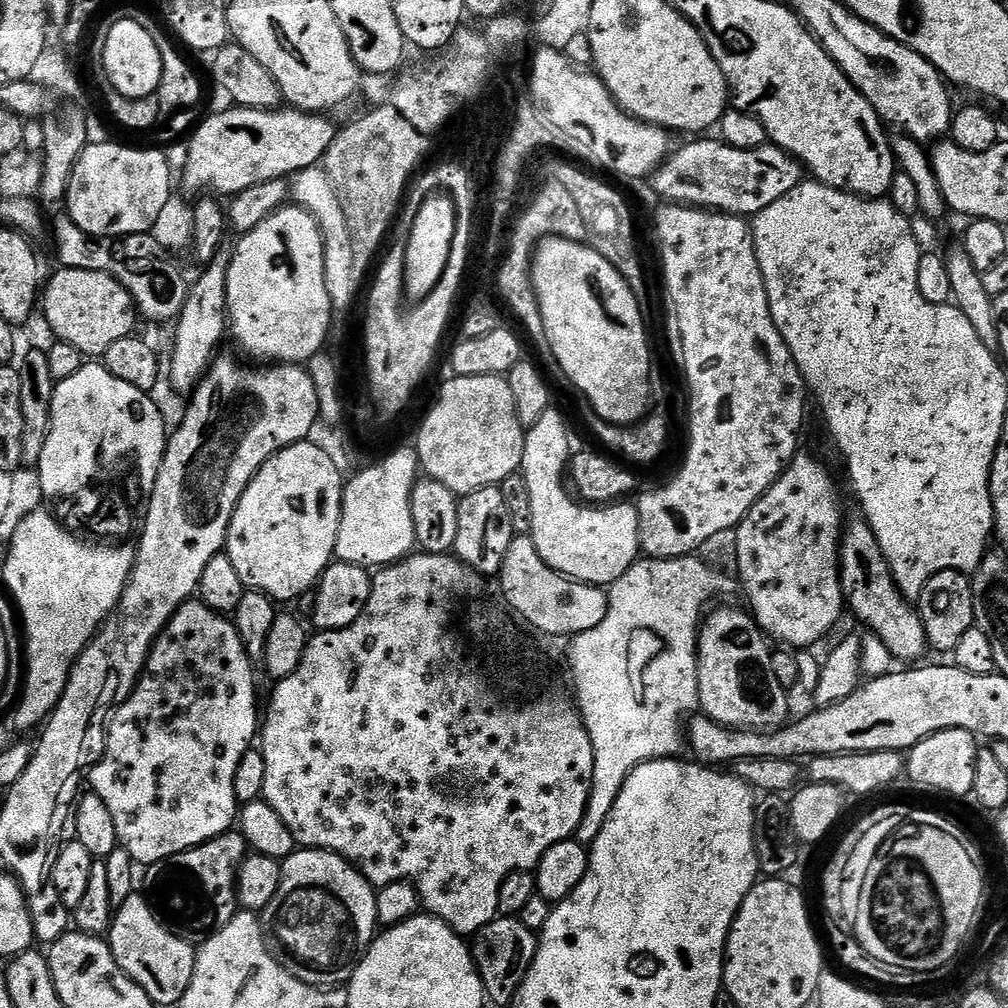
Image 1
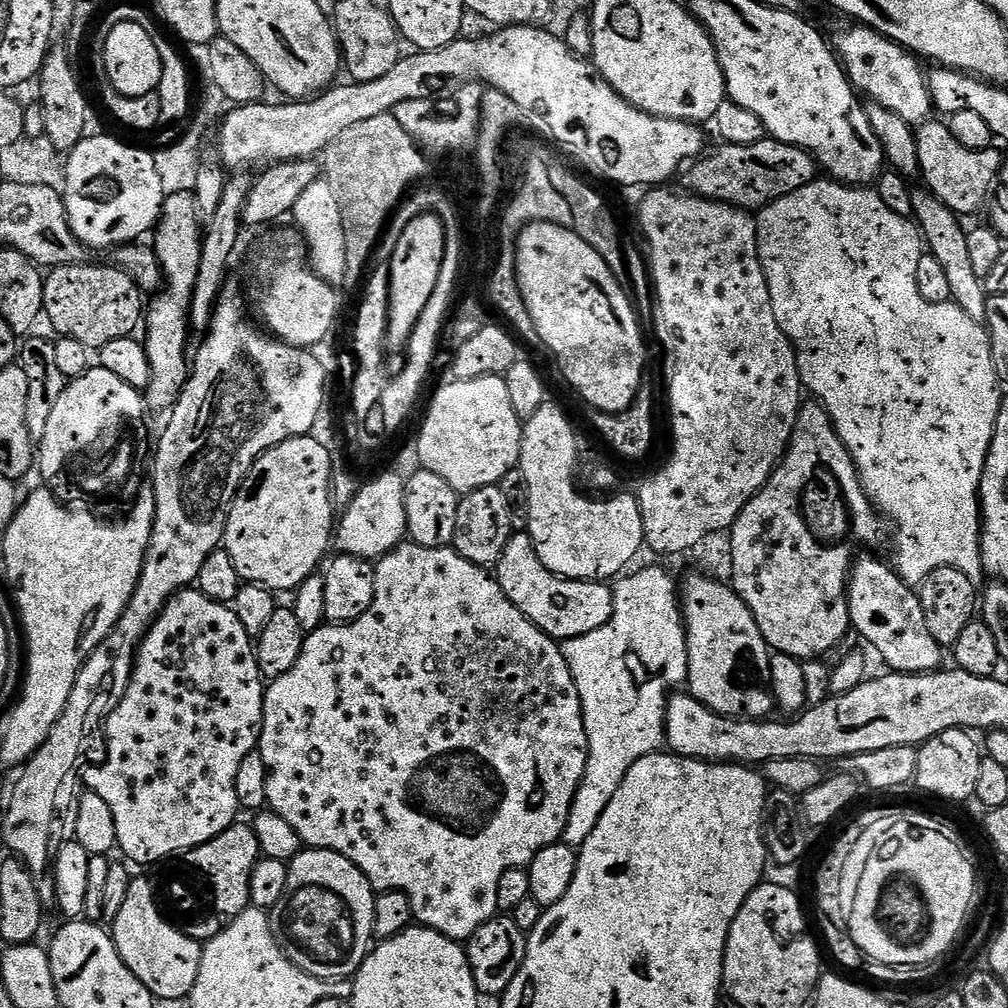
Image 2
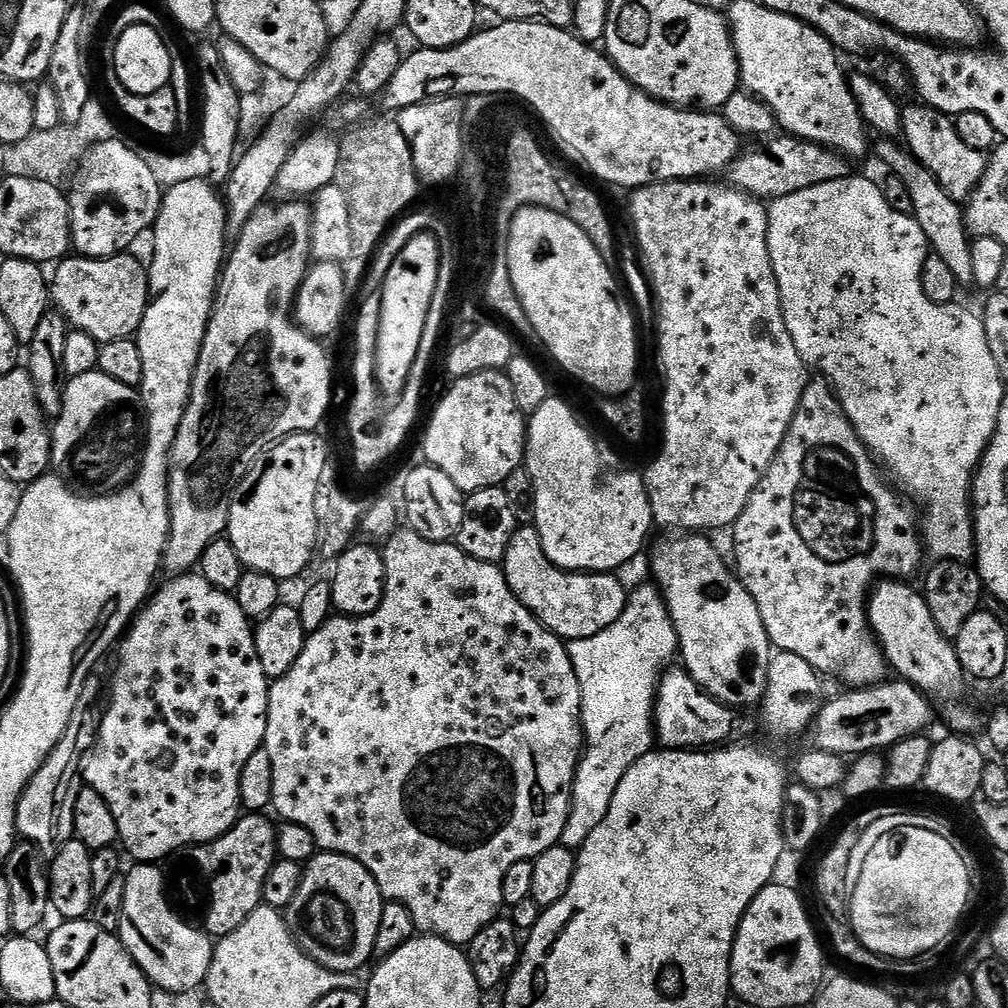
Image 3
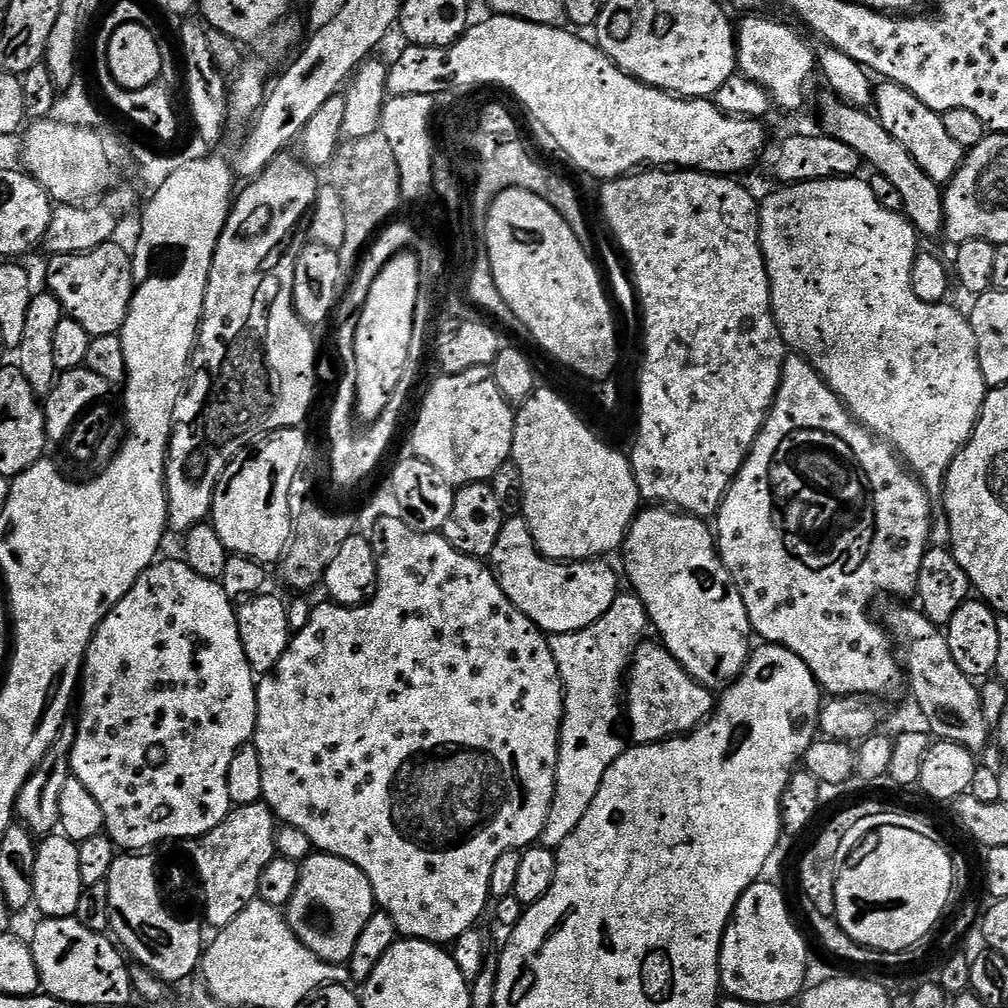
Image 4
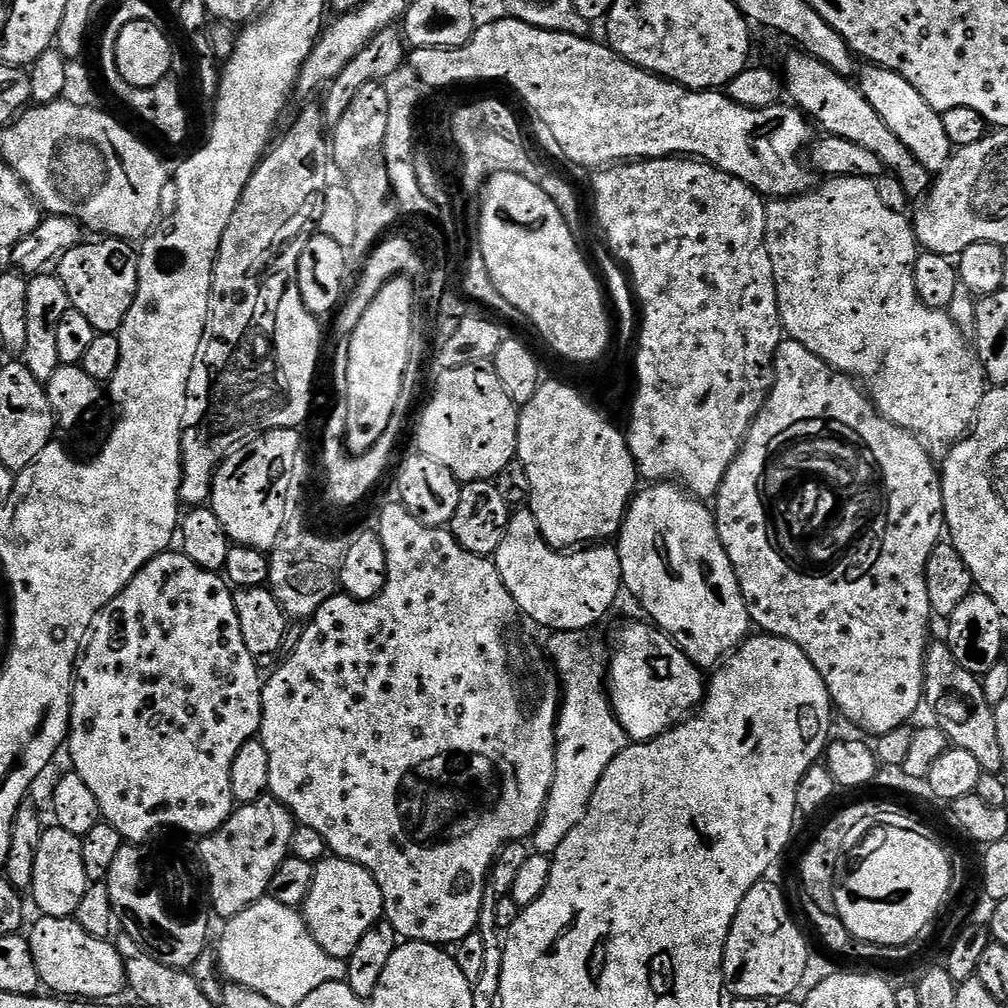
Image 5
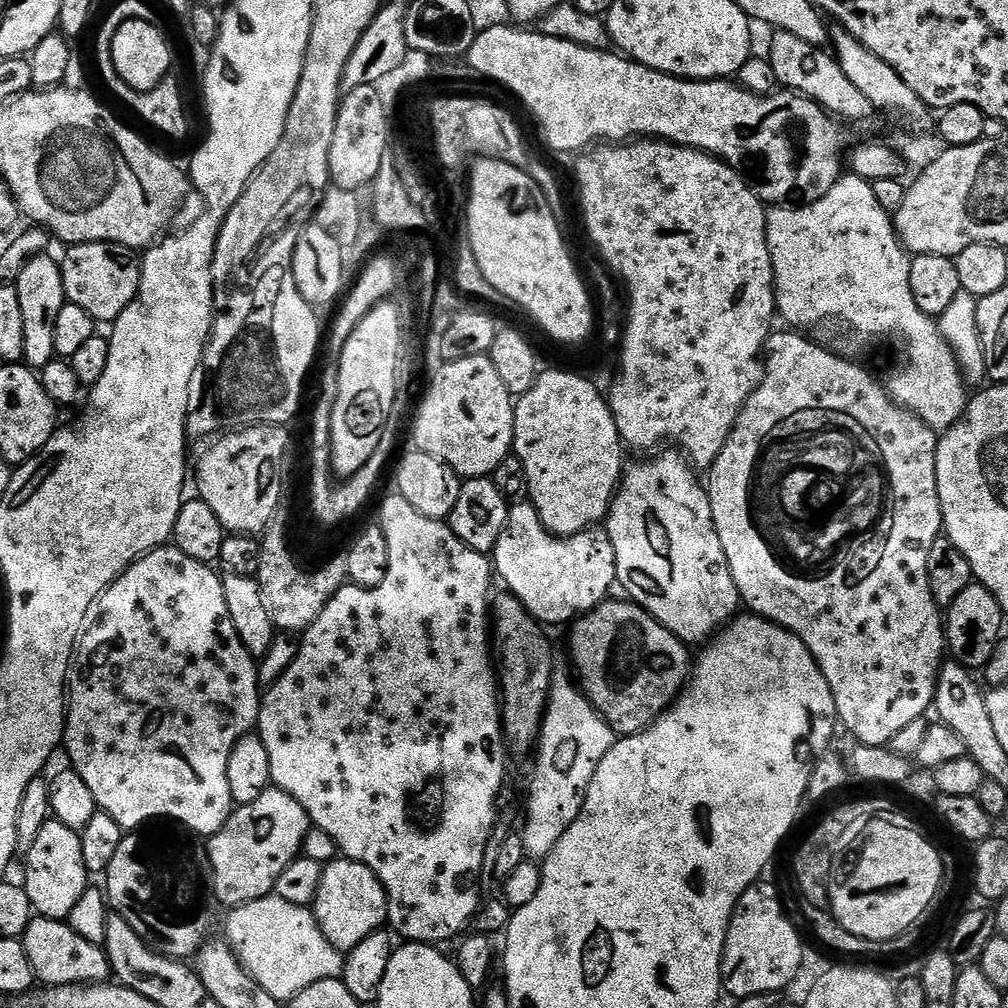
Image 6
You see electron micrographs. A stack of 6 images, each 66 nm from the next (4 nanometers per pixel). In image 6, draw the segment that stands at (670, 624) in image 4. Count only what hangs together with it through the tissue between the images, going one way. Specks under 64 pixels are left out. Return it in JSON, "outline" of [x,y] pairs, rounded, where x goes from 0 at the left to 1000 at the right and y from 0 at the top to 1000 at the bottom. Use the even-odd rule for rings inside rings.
{"outline":[[[659,446],[651,451],[636,455],[639,456],[636,460],[624,459],[620,463],[611,493],[607,496],[607,504],[603,507],[601,527],[609,542],[611,579],[619,582],[618,590],[626,598],[641,604],[674,635],[684,641],[697,640],[731,610],[736,596],[728,581],[712,526],[708,522],[704,494],[695,473],[694,476],[690,473],[693,471],[674,447]]]}

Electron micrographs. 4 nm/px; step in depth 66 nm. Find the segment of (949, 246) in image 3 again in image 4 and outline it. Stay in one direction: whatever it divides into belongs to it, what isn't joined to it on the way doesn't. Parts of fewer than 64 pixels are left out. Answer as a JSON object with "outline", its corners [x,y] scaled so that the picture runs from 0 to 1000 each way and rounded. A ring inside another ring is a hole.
{"outline":[[[821,93],[821,96],[813,103],[813,119],[817,122],[816,134],[831,137],[831,141],[839,141],[839,145],[843,145],[843,149],[847,149],[853,154],[854,160],[861,162],[862,159],[869,166],[868,170],[889,186],[891,192],[895,192],[896,213],[901,215],[906,226],[914,235],[929,233],[932,235],[936,231],[937,191],[934,184],[929,183],[927,177],[923,177],[923,173],[919,173],[919,169],[915,169],[915,165],[911,165],[911,161],[907,161],[907,157],[903,157],[899,145],[895,145],[895,141],[891,141],[891,137],[887,137],[887,133],[883,133],[883,129],[879,129],[879,125],[875,125],[868,114],[862,113],[858,108],[841,103],[828,93]]]}

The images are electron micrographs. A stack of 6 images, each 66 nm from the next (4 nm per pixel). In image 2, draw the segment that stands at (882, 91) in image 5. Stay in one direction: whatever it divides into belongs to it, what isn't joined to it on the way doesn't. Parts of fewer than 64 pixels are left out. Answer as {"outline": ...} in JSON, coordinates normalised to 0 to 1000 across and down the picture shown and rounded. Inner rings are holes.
{"outline":[[[922,117],[908,128],[913,175],[921,182],[918,183],[920,189],[931,195],[943,210],[959,216],[976,201],[981,201],[980,193],[983,192],[984,186],[985,190],[989,186],[994,160],[987,146],[967,151],[954,145],[954,141],[950,141],[950,137],[942,133],[939,122],[936,118],[929,118],[933,117]]]}

